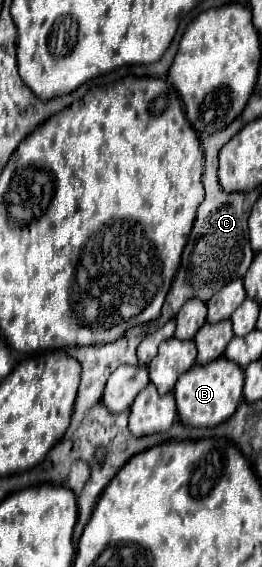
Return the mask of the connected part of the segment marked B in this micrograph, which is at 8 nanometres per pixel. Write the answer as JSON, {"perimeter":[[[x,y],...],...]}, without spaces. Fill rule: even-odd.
{"perimeter":[[[223,356],[205,366],[199,364],[191,366],[187,372],[183,372],[183,376],[179,376],[173,388],[179,420],[191,428],[209,428],[225,422],[227,418],[231,418],[237,404],[241,402],[243,380],[245,380],[243,368],[239,368],[237,364],[233,364]]]}

